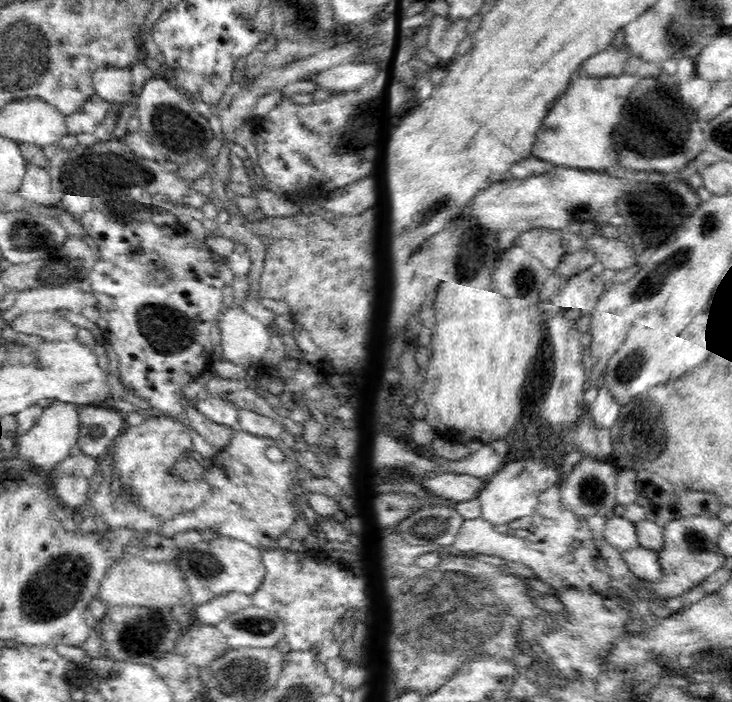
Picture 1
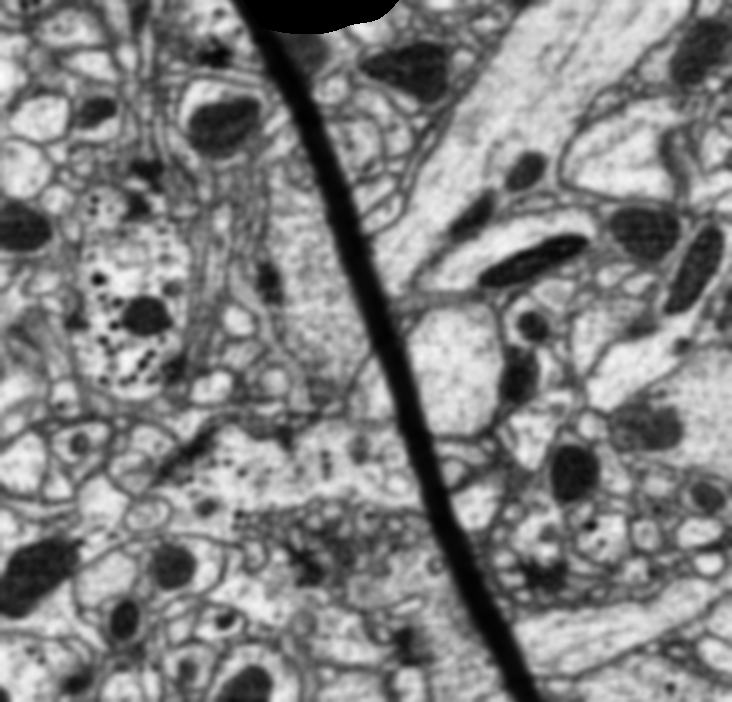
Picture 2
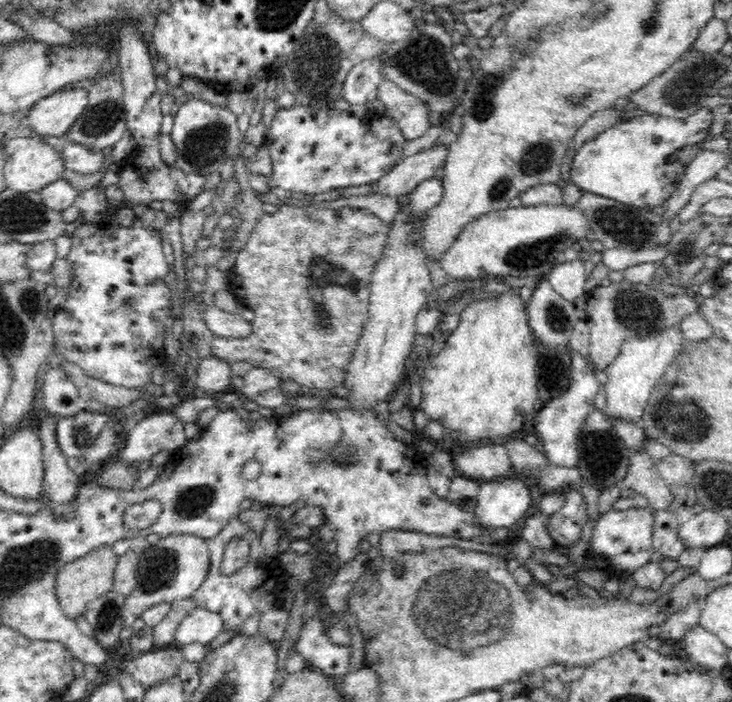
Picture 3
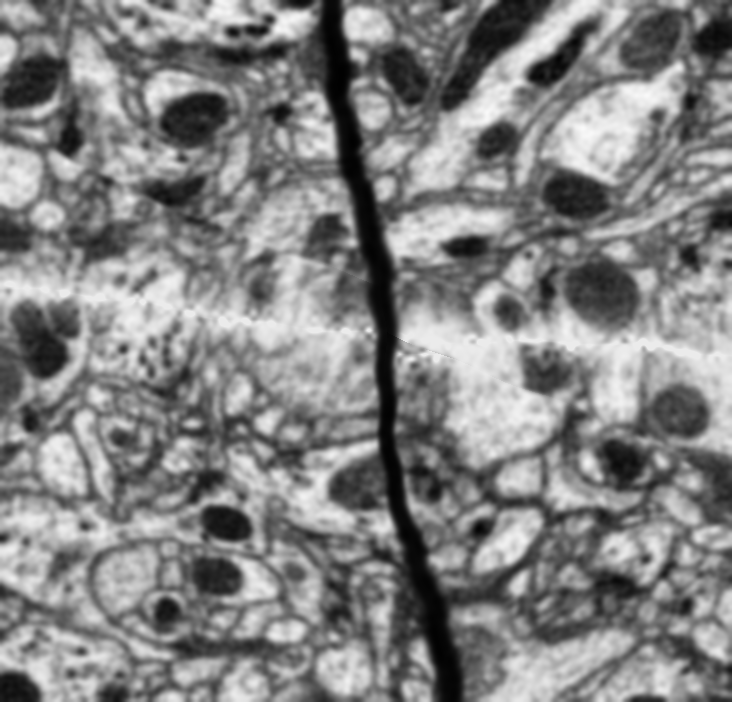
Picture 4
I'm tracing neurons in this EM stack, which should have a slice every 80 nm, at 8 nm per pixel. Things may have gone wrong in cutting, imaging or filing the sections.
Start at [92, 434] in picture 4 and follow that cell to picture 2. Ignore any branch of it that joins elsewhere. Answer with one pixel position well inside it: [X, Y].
[56, 490]

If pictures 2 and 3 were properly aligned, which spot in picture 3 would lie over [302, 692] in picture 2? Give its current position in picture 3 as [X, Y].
[270, 695]

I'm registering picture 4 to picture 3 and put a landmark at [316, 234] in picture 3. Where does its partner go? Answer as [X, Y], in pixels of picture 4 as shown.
[330, 199]

